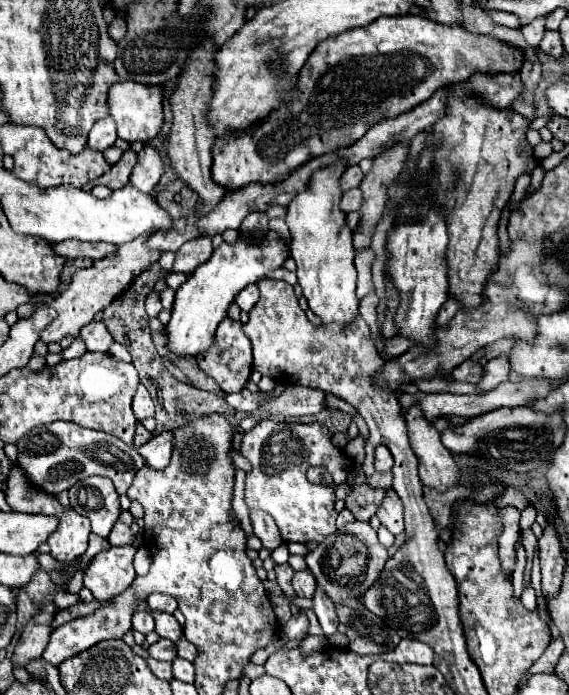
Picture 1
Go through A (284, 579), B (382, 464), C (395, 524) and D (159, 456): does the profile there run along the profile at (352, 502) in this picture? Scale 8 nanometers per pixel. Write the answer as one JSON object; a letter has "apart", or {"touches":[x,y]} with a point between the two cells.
{"A":"apart","B":"apart","C":{"touches":[381,502]},"D":"apart"}

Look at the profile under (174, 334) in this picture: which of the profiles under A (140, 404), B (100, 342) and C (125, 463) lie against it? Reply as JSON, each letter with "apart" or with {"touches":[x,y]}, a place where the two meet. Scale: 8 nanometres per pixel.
{"A":"apart","B":"apart","C":"apart"}

